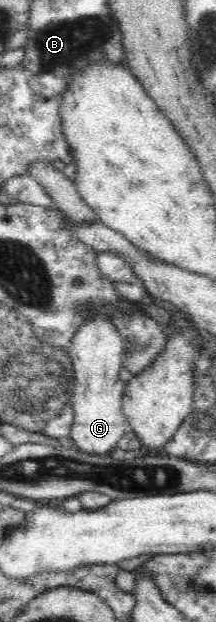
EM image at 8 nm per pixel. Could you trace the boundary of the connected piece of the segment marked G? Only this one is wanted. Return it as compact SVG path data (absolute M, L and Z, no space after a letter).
M93 315L77 329L67 347L67 354L73 362L76 386L71 399L74 412L73 425L69 435L72 447L83 454L110 455L126 431L129 424L122 411L124 384L119 380L122 367L124 341L113 322L104 315Z

